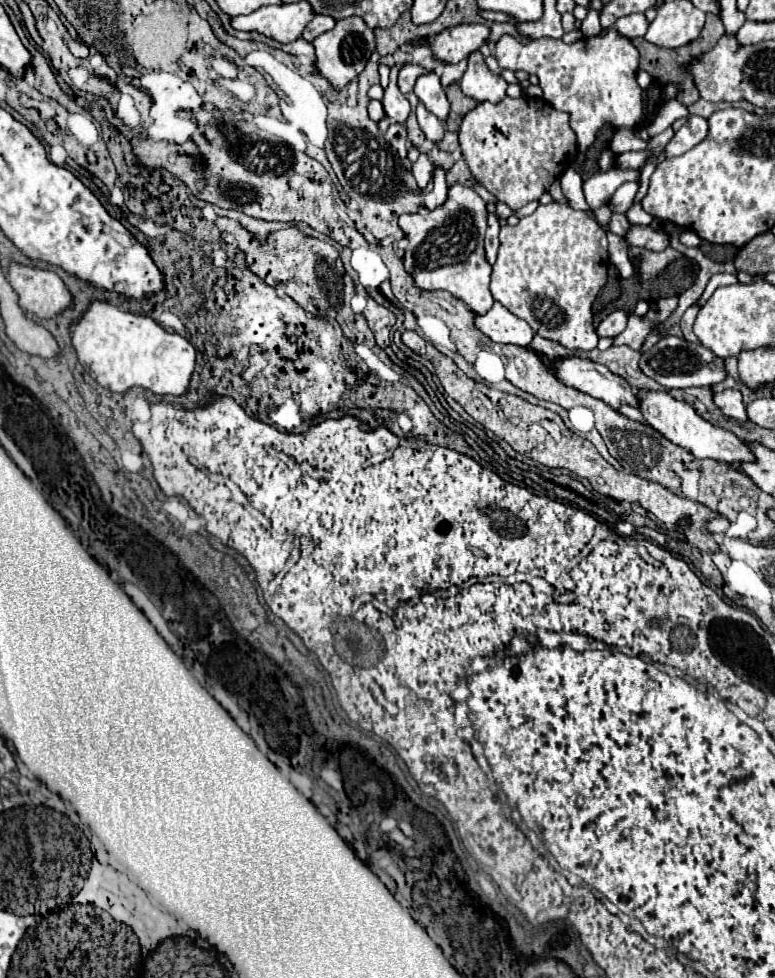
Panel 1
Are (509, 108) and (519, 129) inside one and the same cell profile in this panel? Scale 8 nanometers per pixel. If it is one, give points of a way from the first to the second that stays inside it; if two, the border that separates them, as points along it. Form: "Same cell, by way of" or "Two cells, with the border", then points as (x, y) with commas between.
Same cell, by way of (511, 121)

